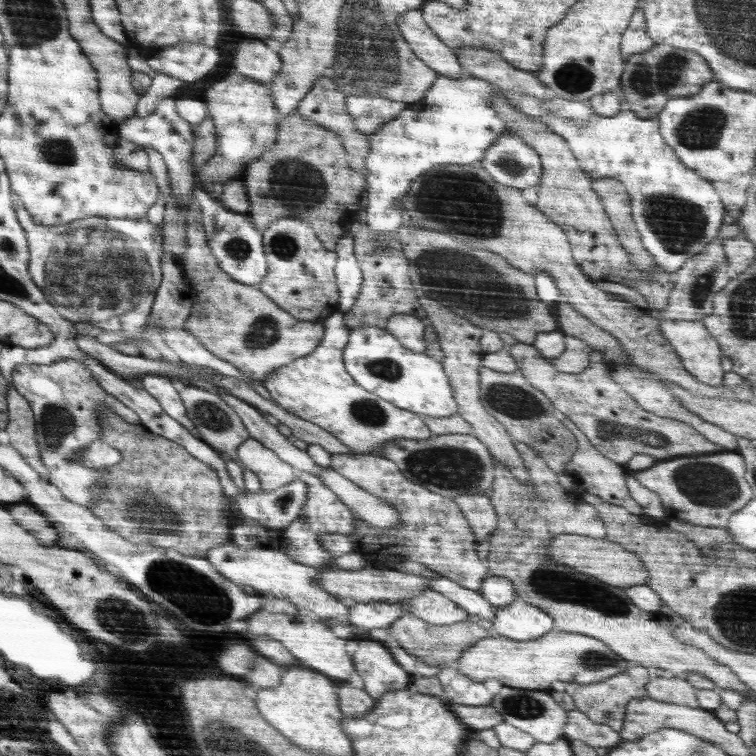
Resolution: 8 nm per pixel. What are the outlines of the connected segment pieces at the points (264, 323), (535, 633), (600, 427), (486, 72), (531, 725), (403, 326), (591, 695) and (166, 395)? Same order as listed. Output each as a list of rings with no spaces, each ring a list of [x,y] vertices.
[[[192,217],[191,221],[188,221],[186,224],[186,246],[184,248],[184,254],[181,257],[181,265],[184,268],[184,282],[187,282],[188,289],[191,289],[191,292],[195,294],[195,303],[192,306],[192,323],[187,325],[188,333],[191,333],[200,341],[200,344],[203,344],[208,350],[215,354],[221,359],[227,360],[230,364],[233,364],[234,367],[238,368],[239,371],[242,371],[251,381],[258,381],[263,384],[263,380],[267,378],[268,375],[271,375],[274,371],[279,370],[280,367],[284,367],[287,364],[294,363],[296,359],[302,358],[303,356],[308,356],[312,354],[318,344],[323,340],[323,323],[322,322],[312,322],[312,321],[301,321],[293,317],[291,313],[286,312],[284,309],[279,308],[274,301],[271,300],[267,294],[264,294],[262,289],[258,289],[257,286],[252,285],[242,285],[239,281],[234,281],[230,275],[228,275],[223,270],[223,266],[220,266],[220,262],[216,260],[214,252],[211,251],[210,245],[207,243],[207,233],[203,228],[203,224],[200,219],[195,219]]]
[[[518,596],[510,604],[497,607],[491,622],[492,626],[487,630],[490,636],[506,636],[515,641],[540,638],[556,630],[550,613]]]
[[[518,342],[509,350],[516,361],[518,371],[537,389],[544,392],[547,400],[556,411],[574,422],[588,437],[590,444],[601,454],[624,465],[636,454],[649,454],[658,460],[686,454],[706,455],[718,453],[724,448],[708,440],[699,430],[683,421],[656,416],[634,401],[627,392],[611,378],[607,365],[600,359],[592,361],[591,366],[582,372],[560,371],[544,358],[534,345]]]
[[[462,47],[455,55],[464,71],[504,91],[520,91],[543,101],[554,98],[549,88],[535,77],[535,73],[514,68],[503,56],[490,49]]]
[[[503,685],[498,694],[493,696],[491,705],[502,715],[504,722],[531,734],[538,742],[550,744],[550,742],[558,740],[560,737],[566,738],[563,734],[563,726],[564,723],[567,723],[567,711],[554,701],[550,695],[550,691],[512,688]]]
[[[395,315],[388,319],[385,330],[392,334],[404,348],[425,353],[428,320],[413,315]]]
[[[638,664],[596,684],[564,683],[564,690],[572,696],[576,708],[580,712],[583,712],[592,722],[607,724],[610,728],[618,732],[622,728],[622,724],[624,724],[626,704],[632,698],[646,696],[646,686],[649,682],[650,677],[648,677],[646,667]]]
[[[163,374],[150,375],[141,379],[145,384],[145,389],[157,398],[166,412],[177,418],[182,426],[185,426],[194,436],[197,436],[195,426],[185,416],[186,408],[180,400],[179,387],[181,384],[179,381]]]

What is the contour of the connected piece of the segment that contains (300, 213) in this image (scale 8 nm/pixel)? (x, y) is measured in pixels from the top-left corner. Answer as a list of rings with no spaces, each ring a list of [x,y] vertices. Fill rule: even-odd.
[[[293,113],[280,120],[277,143],[267,152],[250,162],[243,174],[250,205],[248,217],[261,232],[281,218],[303,220],[333,251],[346,234],[342,226],[357,218],[356,202],[365,179],[364,174],[351,168],[342,136]]]

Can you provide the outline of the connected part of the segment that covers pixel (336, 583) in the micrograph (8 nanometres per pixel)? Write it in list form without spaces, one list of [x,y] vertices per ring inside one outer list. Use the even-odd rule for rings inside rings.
[[[324,568],[319,570],[317,583],[323,586],[326,592],[338,596],[342,600],[356,603],[373,603],[374,601],[397,602],[409,599],[420,594],[427,588],[428,578],[420,575],[412,575],[390,570],[378,570],[378,568],[365,568],[364,570],[343,570],[338,568]]]

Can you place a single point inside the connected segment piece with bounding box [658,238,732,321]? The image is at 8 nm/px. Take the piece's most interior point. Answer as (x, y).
(696, 284)

